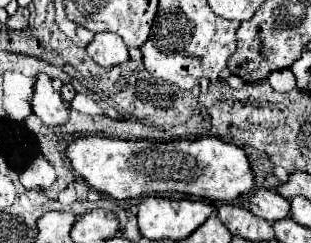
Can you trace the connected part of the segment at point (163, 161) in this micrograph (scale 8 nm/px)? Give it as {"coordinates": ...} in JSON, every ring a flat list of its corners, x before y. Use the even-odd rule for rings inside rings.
{"coordinates":[[85,136,85,138,79,138,79,140,75,140,75,142,71,142,71,144,69,144,69,148,67,148,67,156,69,156,69,160,71,160,73,170,75,170,79,176,83,176,83,178,85,178,85,182,87,182,91,188,95,188,97,192,109,194,109,196,111,196,111,198,115,198,115,200,127,200,127,198,139,198,139,196,141,196,141,198,143,198,143,196,167,196,167,194,179,192,179,194,185,194,185,196,207,198,207,200,213,200,213,202,231,202,231,200,237,200,237,198,239,198,239,196,243,196,243,194,251,194,251,192,253,192,253,186,255,186,255,174,253,174,253,170,251,170,251,164,249,164,249,160,247,160,247,154,245,154,239,146,235,146,235,144,231,144,231,142,223,142,223,140,215,138,215,136,205,136,205,138,199,138,199,140,173,140,173,142,117,140,117,138],[125,162,139,162,139,164,133,164,133,166,137,166,137,174,133,174,133,178,131,178,131,174,129,174,129,180,127,180,127,164,125,164]]}

